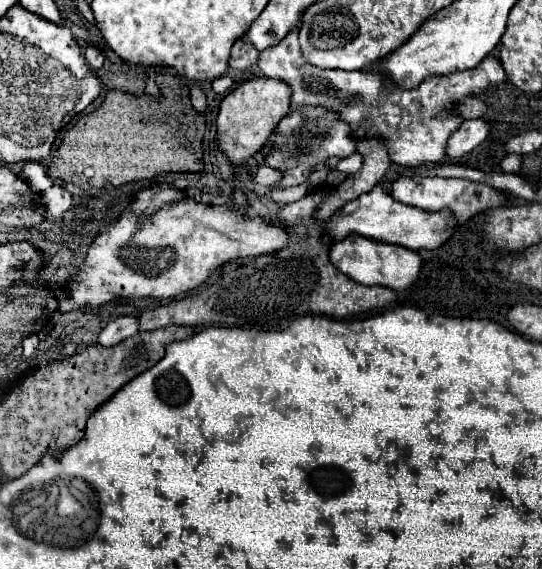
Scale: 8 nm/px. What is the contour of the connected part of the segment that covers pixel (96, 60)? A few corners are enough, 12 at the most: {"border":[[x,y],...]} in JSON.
{"border":[[88,47],[84,57],[92,69],[104,63],[102,51]]}

